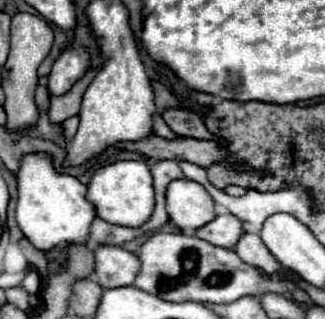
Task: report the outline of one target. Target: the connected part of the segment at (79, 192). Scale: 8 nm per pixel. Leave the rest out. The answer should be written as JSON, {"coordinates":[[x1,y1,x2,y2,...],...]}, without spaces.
{"coordinates":[[46,154,24,156,18,172,16,220,28,242,42,252,48,252,58,244,86,244,90,226,96,218,96,206,86,198,86,192,88,188,80,180,56,172]]}

